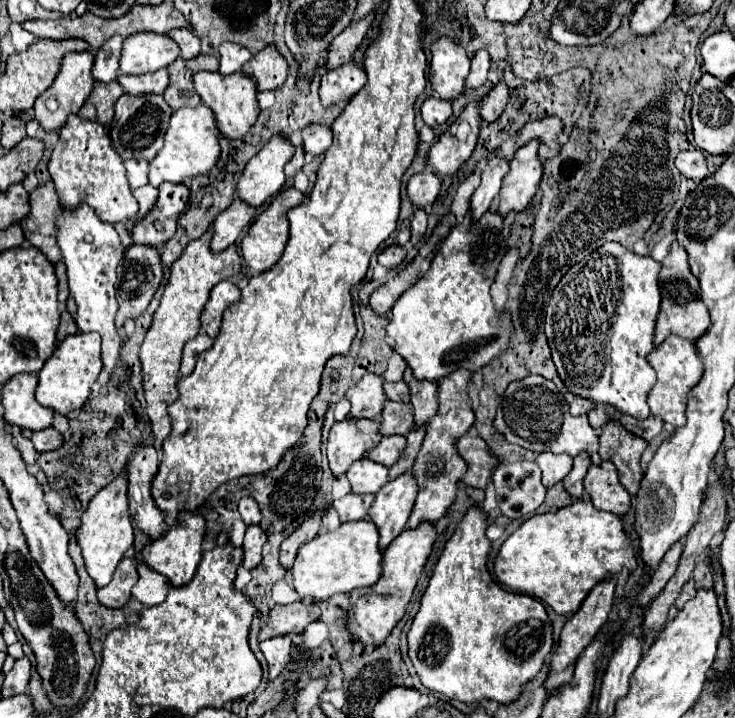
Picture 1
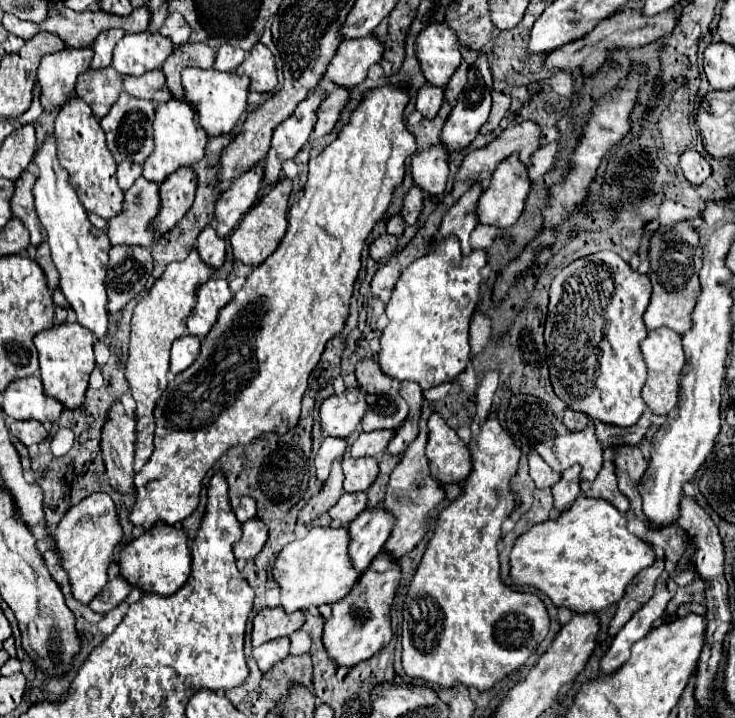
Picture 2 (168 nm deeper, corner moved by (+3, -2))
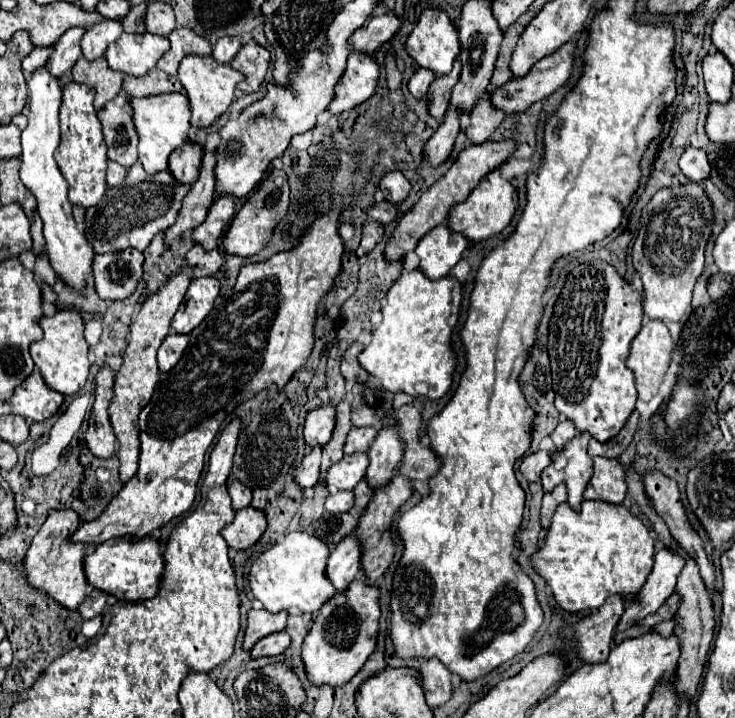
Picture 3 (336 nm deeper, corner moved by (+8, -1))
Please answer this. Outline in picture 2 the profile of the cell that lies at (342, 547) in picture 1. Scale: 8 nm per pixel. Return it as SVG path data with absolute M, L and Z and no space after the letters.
M312 528L304 538L298 538L282 548L274 564L274 580L282 590L282 608L286 612L308 610L310 606L334 604L350 594L360 578L348 554L350 532L346 528Z

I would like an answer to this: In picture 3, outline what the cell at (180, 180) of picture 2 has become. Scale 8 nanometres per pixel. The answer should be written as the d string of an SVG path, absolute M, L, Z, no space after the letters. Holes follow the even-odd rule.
M189 139L185 145L177 147L175 153L171 153L169 169L171 173L175 173L175 179L183 183L195 183L195 179L199 177L201 159L203 159L203 147ZM195 169L197 169L197 175L195 175Z

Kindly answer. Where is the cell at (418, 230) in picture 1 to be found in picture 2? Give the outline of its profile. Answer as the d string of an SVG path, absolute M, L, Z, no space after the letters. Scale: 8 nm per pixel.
M412 186L410 192L404 198L404 208L402 208L402 218L406 220L408 226L416 226L418 216L422 212L422 192L420 188Z

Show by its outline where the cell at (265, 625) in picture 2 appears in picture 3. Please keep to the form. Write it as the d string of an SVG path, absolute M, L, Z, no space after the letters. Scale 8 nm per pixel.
M251 609L247 615L247 631L245 631L245 641L243 641L243 649L249 651L261 637L267 637L271 633L283 631L287 625L287 611L281 613L269 613L265 609Z

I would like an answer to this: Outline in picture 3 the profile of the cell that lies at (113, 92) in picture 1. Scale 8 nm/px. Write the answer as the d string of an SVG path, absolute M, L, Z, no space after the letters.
M81 57L73 67L73 79L77 83L91 85L97 91L95 109L103 109L103 105L109 99L119 95L121 83L123 83L123 75L117 71L111 71L105 57L99 57L93 61L87 61L85 57Z

